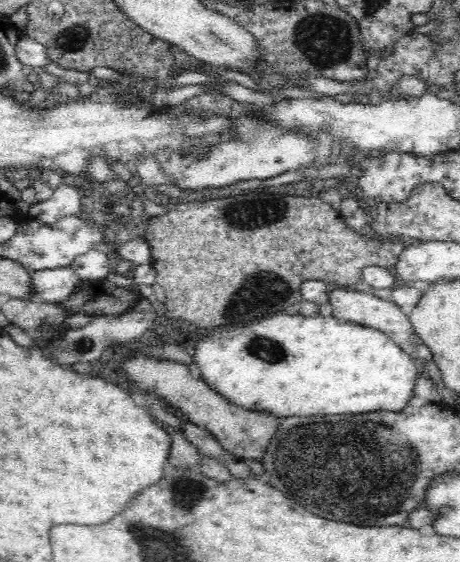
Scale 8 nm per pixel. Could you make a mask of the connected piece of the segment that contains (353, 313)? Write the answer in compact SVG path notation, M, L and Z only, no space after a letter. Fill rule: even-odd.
M337 288L330 293L329 302L332 305L332 316L347 322L365 325L379 332L385 333L396 345L399 345L403 352L406 352L414 362L420 366L434 361L430 348L416 335L410 317L391 300L384 300L380 297L345 288Z

